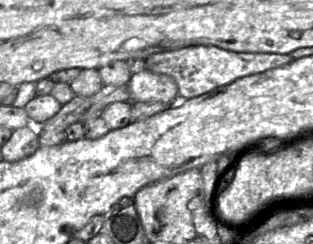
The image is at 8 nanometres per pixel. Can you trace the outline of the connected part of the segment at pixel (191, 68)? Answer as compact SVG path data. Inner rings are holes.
M192 45L150 55L145 60L145 69L171 76L178 85L179 99L188 100L239 78L289 64L292 60L296 59L290 54L235 52L214 45Z

